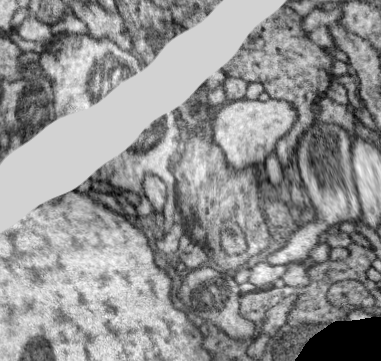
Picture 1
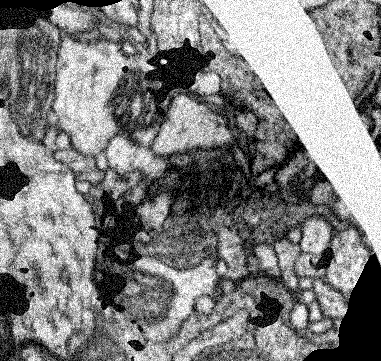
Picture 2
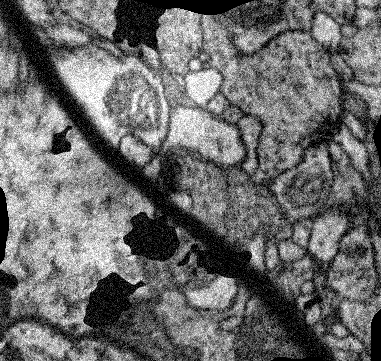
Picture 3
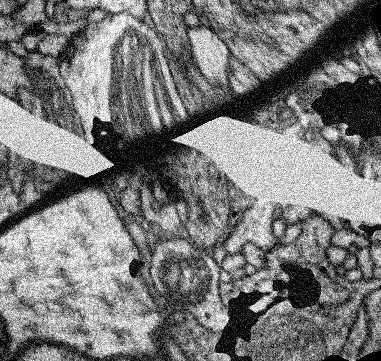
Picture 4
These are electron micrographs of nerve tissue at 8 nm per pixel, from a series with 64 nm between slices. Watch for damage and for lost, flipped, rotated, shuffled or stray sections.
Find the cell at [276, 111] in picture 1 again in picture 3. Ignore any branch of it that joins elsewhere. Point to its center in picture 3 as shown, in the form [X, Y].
[212, 139]

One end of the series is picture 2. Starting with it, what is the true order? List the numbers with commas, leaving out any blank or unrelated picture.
2, 3, 4, 1

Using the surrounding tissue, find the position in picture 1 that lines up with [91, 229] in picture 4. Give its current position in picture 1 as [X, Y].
[124, 258]

